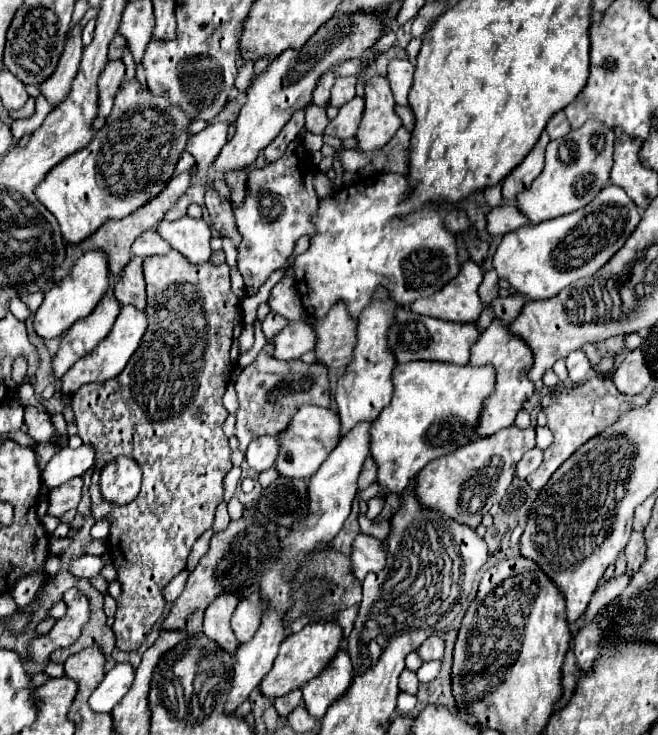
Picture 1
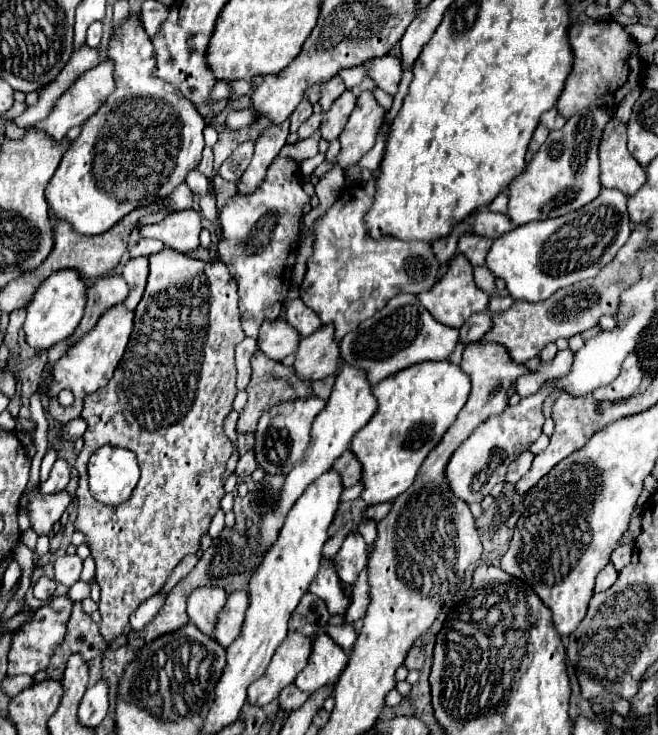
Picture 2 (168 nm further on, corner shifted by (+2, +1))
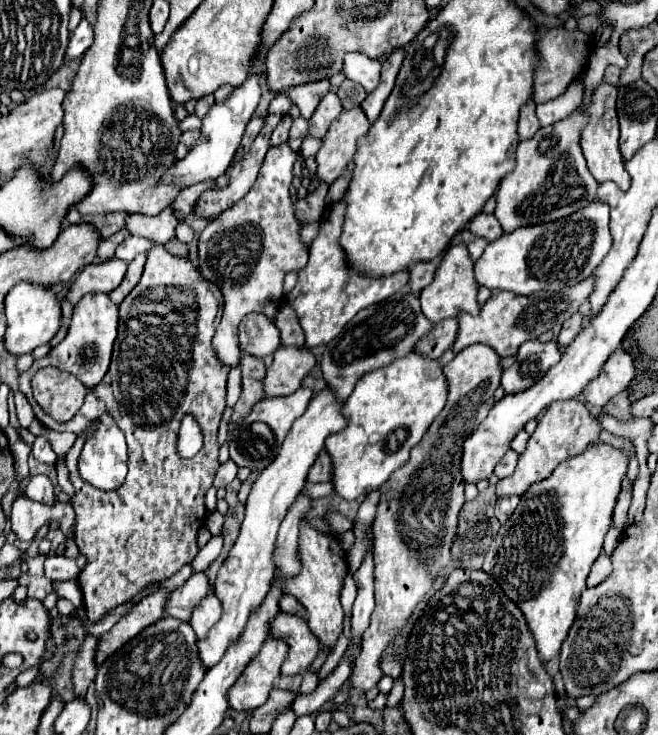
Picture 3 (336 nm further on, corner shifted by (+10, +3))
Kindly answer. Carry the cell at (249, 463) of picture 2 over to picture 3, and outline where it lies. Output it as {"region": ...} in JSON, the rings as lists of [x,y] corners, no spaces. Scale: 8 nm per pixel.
{"region":[[[227,461],[227,463],[223,463],[223,465],[217,469],[213,485],[215,485],[217,489],[219,489],[219,487],[227,487],[235,477],[237,477],[237,465],[233,465],[233,461]]]}

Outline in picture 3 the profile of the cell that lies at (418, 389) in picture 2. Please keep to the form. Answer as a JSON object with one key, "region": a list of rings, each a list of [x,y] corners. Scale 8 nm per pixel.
{"region":[[[409,353],[401,361],[393,361],[393,365],[385,365],[361,377],[361,381],[355,385],[353,393],[349,395],[341,411],[343,417],[347,419],[347,427],[325,439],[325,451],[333,463],[331,483],[335,493],[345,501],[353,501],[359,495],[367,495],[379,489],[389,479],[389,475],[409,459],[411,447],[415,447],[421,441],[433,419],[445,407],[445,401],[447,401],[447,385],[439,363],[429,361],[425,357],[417,357],[415,353]]]}

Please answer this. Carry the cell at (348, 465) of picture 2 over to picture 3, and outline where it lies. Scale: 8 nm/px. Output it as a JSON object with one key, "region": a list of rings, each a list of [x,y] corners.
{"region":[[[321,451],[313,463],[313,467],[309,469],[307,473],[307,481],[309,483],[323,483],[323,481],[329,481],[333,475],[333,469],[331,469],[331,461],[329,461],[329,455],[325,451]]]}

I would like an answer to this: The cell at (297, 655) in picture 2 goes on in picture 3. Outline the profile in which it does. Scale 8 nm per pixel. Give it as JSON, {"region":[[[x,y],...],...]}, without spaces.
{"region":[[[267,639],[261,651],[249,661],[241,677],[229,689],[229,707],[235,711],[253,711],[263,705],[275,685],[275,679],[279,677],[279,669],[285,657],[285,643],[277,639]]]}

